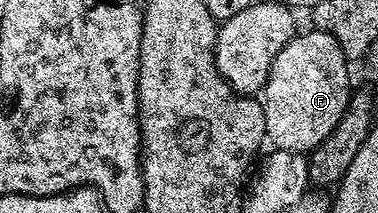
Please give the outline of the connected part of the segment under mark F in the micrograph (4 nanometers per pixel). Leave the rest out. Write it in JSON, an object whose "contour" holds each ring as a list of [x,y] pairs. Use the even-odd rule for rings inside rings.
{"contour":[[[307,31],[292,38],[274,58],[261,92],[268,144],[273,149],[304,155],[337,127],[351,94],[349,65],[336,39],[323,31]]]}

